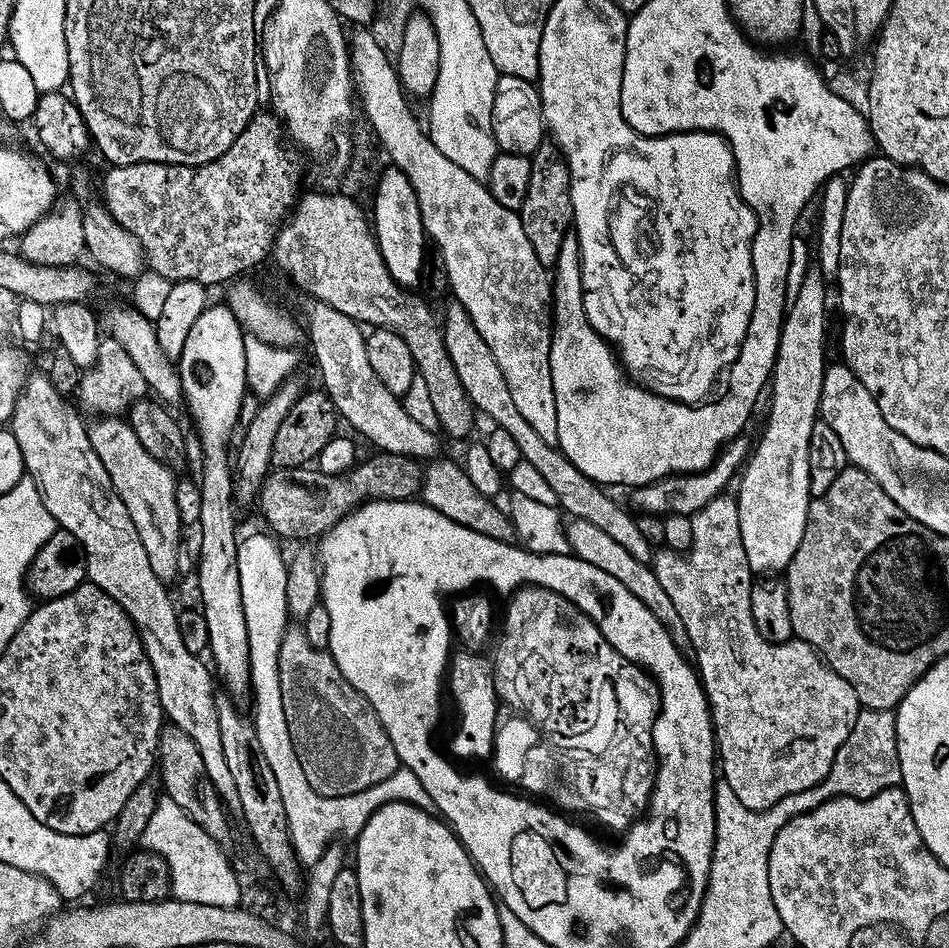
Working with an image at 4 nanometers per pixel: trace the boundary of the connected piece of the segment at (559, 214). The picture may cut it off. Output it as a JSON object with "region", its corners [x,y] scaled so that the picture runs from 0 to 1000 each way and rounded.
{"region":[[[585,151],[570,152],[558,168],[561,171],[558,200],[554,200],[554,213],[550,213],[548,218],[548,233],[550,243],[554,243],[554,252],[558,255],[558,259],[563,259],[563,269],[567,271],[567,276],[571,276],[573,283],[582,285],[588,276],[588,264],[592,264],[592,255],[604,239],[601,213],[603,189],[597,173],[588,167]]]}

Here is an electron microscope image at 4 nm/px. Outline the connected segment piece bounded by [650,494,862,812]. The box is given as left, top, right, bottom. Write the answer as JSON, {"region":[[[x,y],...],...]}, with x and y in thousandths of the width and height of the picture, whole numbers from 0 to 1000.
{"region":[[[764,521],[752,525],[752,530],[744,531],[732,543],[729,550],[729,575],[725,578],[723,585],[708,581],[700,576],[688,585],[685,594],[691,603],[693,614],[698,614],[698,622],[702,622],[702,628],[706,635],[710,635],[710,640],[714,643],[714,649],[719,651],[719,660],[723,660],[723,669],[729,678],[728,691],[733,691],[731,695],[732,704],[736,706],[739,722],[742,723],[742,730],[746,733],[746,747],[750,750],[750,769],[754,771],[754,792],[757,794],[757,810],[761,815],[762,826],[767,827],[773,833],[773,839],[778,841],[789,854],[805,857],[809,852],[815,852],[824,842],[839,842],[842,835],[851,835],[859,827],[868,827],[870,816],[875,816],[875,808],[879,808],[879,795],[896,778],[896,770],[900,770],[900,762],[904,757],[908,746],[904,732],[900,732],[900,724],[891,719],[877,705],[872,704],[864,694],[864,689],[860,688],[849,677],[838,673],[826,676],[823,679],[812,679],[795,660],[795,654],[790,646],[790,627],[795,615],[795,604],[790,593],[786,593],[786,580],[782,577],[782,559],[778,559],[778,534],[770,522]]]}

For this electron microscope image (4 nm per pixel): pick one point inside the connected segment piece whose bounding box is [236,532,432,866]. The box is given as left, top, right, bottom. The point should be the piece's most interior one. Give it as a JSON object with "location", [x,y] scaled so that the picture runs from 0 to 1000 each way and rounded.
{"location":[331,865]}

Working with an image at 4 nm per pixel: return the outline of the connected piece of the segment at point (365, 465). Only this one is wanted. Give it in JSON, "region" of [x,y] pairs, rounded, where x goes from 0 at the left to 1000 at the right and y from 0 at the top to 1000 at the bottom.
{"region":[[[401,476],[394,480],[357,500],[338,498],[333,492],[283,497],[274,512],[272,528],[281,553],[288,558],[285,559],[292,566],[322,572],[341,564],[367,540],[389,527],[433,527],[443,523],[445,494],[437,484]]]}

